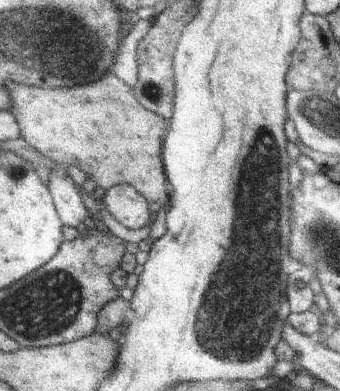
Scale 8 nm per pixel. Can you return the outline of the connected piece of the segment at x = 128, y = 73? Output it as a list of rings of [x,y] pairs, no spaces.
[[[137,19],[135,27],[123,37],[121,45],[117,51],[117,61],[113,63],[113,73],[119,81],[123,81],[125,85],[133,87],[138,80],[138,65],[136,57],[136,49],[139,41],[147,35],[147,31],[151,29],[152,19]]]

